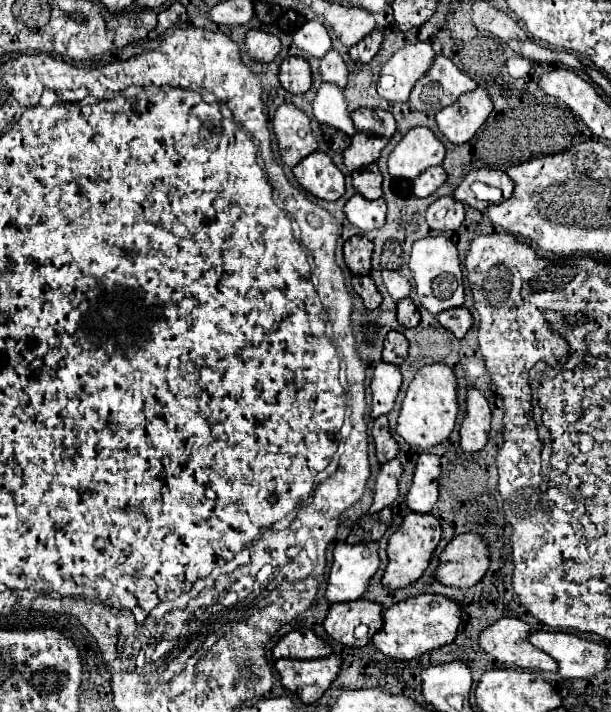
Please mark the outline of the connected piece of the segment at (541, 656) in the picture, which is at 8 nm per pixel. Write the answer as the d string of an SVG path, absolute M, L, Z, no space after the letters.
M500 618L480 632L478 644L496 662L508 664L520 670L542 670L556 672L558 664L546 652L534 648L528 642L530 626L518 618Z

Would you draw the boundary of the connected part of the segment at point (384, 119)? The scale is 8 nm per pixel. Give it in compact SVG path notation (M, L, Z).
M358 108L352 112L354 126L358 130L366 130L372 134L380 134L390 138L396 132L396 122L388 110L380 108Z

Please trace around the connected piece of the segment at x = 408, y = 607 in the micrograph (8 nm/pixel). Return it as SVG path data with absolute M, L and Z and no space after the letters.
M420 594L416 598L402 600L384 612L382 630L378 630L372 636L372 644L390 658L412 660L430 650L450 644L456 638L458 624L460 624L460 606L454 600L434 594Z

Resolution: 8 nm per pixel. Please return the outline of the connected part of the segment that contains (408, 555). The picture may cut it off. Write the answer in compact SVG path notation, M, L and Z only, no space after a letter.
M408 512L404 516L402 526L390 536L388 540L388 566L384 570L382 576L382 586L396 590L396 588L404 588L412 582L416 582L422 572L426 570L430 556L434 552L434 548L440 542L440 522L432 516L432 514L416 514L416 512Z

